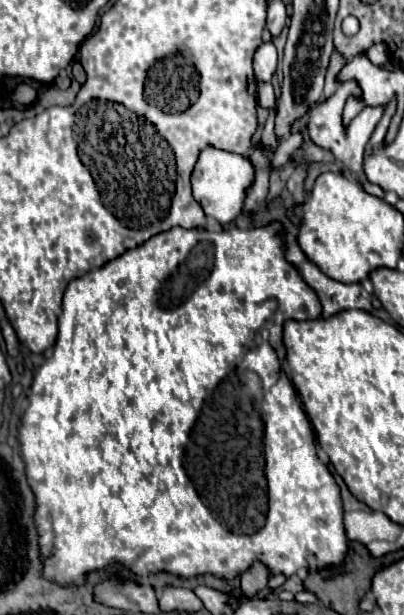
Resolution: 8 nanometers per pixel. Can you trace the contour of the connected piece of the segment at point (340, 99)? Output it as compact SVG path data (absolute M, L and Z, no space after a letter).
M347 81L347 83L339 85L337 91L335 91L335 95L333 95L331 99L327 99L327 101L323 101L323 103L317 103L315 109L311 109L311 113L307 113L307 131L309 131L309 137L311 137L313 143L321 145L323 149L329 149L337 159L343 161L343 165L345 165L349 171L353 171L353 173L359 175L359 181L361 181L361 185L365 187L365 191L367 191L369 195L379 197L379 199L385 199L385 193L383 193L377 185L371 185L371 183L365 179L365 173L363 173L363 151L365 151L367 141L369 141L371 135L373 135L375 125L379 123L379 119L381 119L381 115L383 115L383 109L381 109L381 107L367 107L367 109L363 109L363 111L351 121L351 125L347 127L347 133L345 133L345 129L343 129L343 121L341 121L343 105L345 105L345 101L347 101L349 95L357 95L357 93L359 93L359 89L357 89L357 85L355 85L353 81Z

